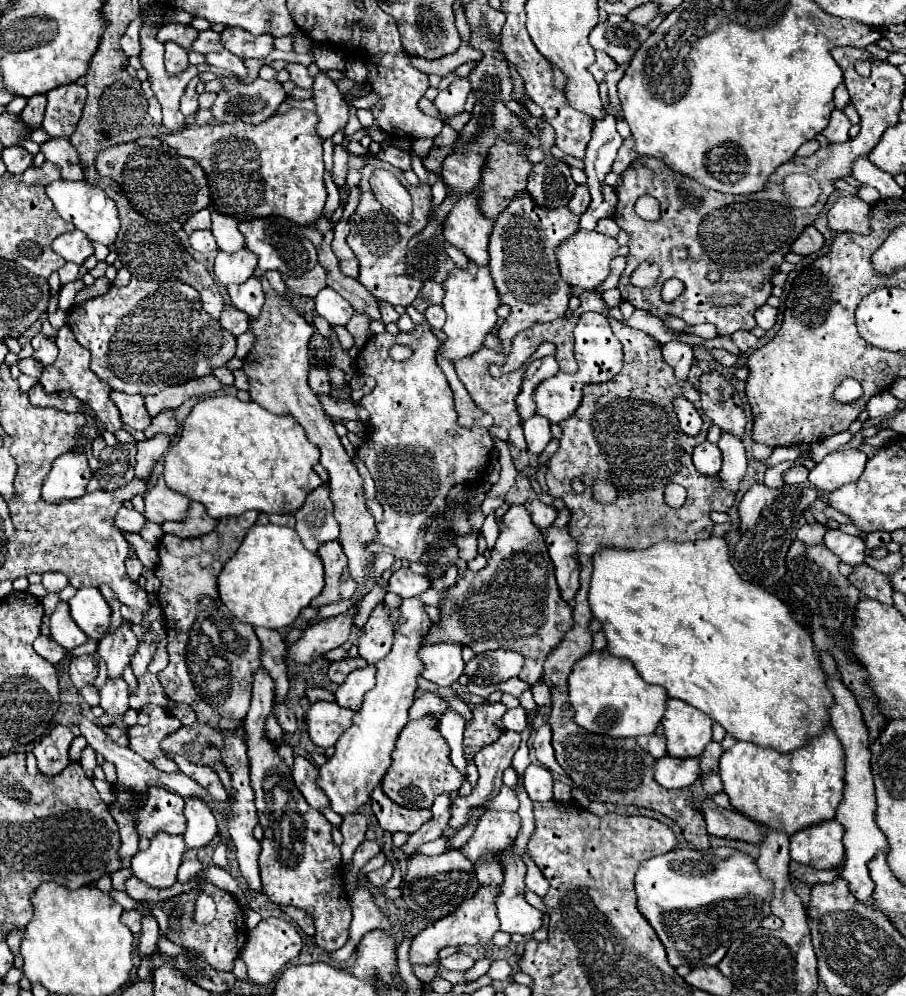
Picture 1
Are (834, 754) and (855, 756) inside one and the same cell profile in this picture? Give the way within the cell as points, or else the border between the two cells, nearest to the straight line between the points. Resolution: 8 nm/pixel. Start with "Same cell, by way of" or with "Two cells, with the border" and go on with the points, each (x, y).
Two cells, with the border (829, 723), (832, 723), (846, 753), (843, 800), (836, 810), (835, 819)

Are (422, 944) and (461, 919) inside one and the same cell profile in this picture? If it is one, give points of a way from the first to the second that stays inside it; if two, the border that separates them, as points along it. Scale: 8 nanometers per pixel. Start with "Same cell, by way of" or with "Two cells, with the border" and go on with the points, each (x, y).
Same cell, by way of (461, 921)

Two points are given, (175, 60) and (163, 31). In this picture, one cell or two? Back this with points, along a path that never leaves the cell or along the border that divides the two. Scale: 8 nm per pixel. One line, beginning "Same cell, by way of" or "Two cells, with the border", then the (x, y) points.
Two cells, with the border (165, 45), (168, 42), (174, 42), (174, 44), (182, 46), (182, 48), (185, 48), (187, 51)

